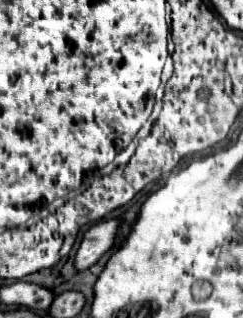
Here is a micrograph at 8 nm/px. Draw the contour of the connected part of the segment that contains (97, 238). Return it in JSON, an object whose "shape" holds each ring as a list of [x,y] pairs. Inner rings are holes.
{"shape":[[[103,220],[93,224],[81,240],[81,246],[75,254],[75,270],[87,270],[93,266],[107,250],[113,246],[113,238],[117,234],[119,220]]]}

